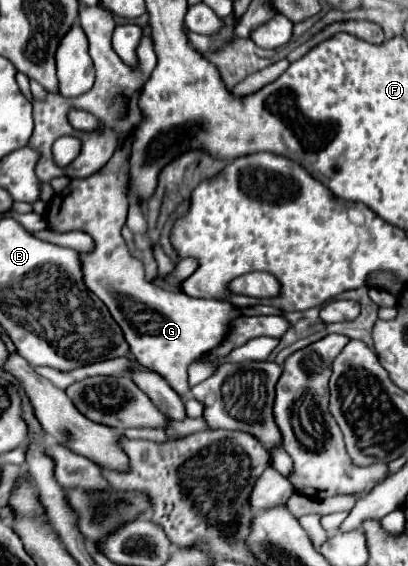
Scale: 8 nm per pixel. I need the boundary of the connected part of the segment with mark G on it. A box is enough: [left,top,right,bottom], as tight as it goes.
[47,138,241,396]

